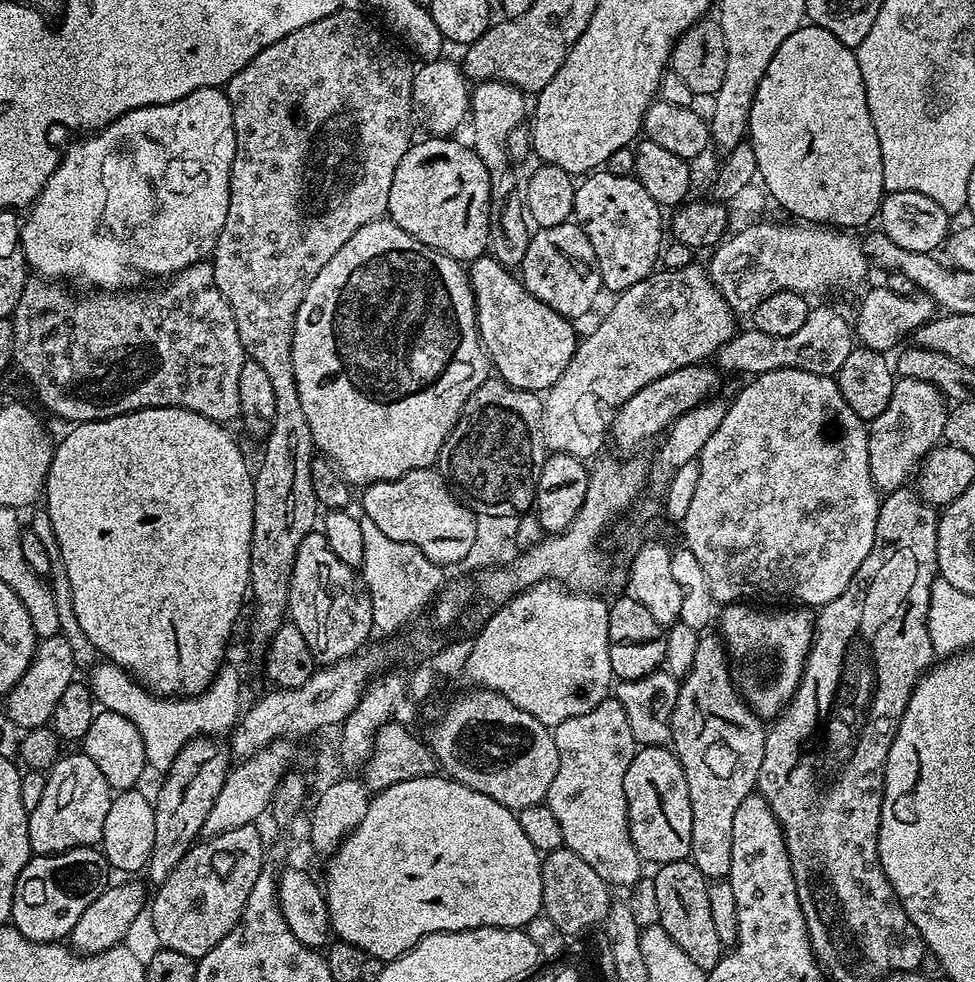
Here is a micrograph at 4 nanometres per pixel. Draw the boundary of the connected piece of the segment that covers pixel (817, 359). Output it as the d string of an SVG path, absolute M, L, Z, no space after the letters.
M811 307L804 325L788 337L774 337L757 328L739 331L723 344L715 355L715 361L724 370L744 372L746 376L760 375L776 369L806 370L807 373L833 377L842 363L852 353L854 332L851 325L830 309Z

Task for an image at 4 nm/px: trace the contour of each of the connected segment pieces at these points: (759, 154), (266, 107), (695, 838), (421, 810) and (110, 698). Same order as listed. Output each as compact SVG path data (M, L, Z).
M809 23L807 26L801 26L794 34L790 34L790 38L786 38L786 42L782 42L782 46L778 46L778 54L774 54L774 58L770 58L770 66L766 66L766 74L762 74L762 82L758 82L758 90L754 94L754 102L750 110L750 118L748 119L747 139L751 141L754 148L754 158L757 159L757 170L762 178L766 180L766 185L770 188L770 193L774 194L779 207L785 212L793 212L796 217L804 222L811 222L816 226L835 226L840 230L852 230L848 228L856 228L859 224L864 224L867 220L875 221L880 211L880 203L884 201L884 179L882 178L882 146L878 146L878 134L874 130L874 122L870 118L870 106L866 102L866 90L862 82L862 70L858 70L858 62L856 61L856 53L853 49L846 47L842 42L838 42L838 38L834 38L834 34L830 34L830 30L822 30L817 24Z
M345 6L340 11L330 14L326 18L318 18L318 22L310 22L310 26L302 26L302 30L294 30L286 34L286 38L278 38L270 46L266 46L234 78L230 78L226 85L228 101L232 103L232 125L236 135L236 153L230 174L230 206L226 214L226 222L216 239L216 247L210 253L210 263L214 270L214 282L218 290L222 290L222 298L230 306L234 314L234 322L238 326L238 338L244 347L247 359L258 362L266 370L274 388L274 418L272 428L266 437L268 445L264 448L264 461L254 472L252 485L254 486L254 530L252 531L252 565L250 566L250 596L256 599L256 613L248 624L248 636L252 639L252 648L263 653L274 638L276 631L286 622L288 616L288 595L290 594L290 578L294 574L294 558L298 554L298 546L302 546L302 538L310 534L318 524L318 505L314 498L314 486L310 482L310 466L314 459L314 445L310 434L310 422L306 422L306 414L302 414L302 402L298 402L298 390L294 382L294 366L292 365L292 327L296 321L296 311L302 302L304 292L310 282L338 254L342 246L362 226L371 220L379 220L387 213L388 199L390 198L390 182L394 182L394 170L398 170L398 162L402 162L402 154L412 147L412 124L414 113L412 111L412 78L414 64L409 53L403 47L391 44L366 17L355 12L351 6Z
M704 634L699 637L697 649L695 651L693 668L683 676L680 685L680 693L678 694L678 702L672 711L672 739L674 751L681 766L684 767L684 777L686 778L686 790L690 790L690 814L692 815L692 829L690 830L690 838L692 839L692 855L690 857L692 863L698 866L698 870L702 875L709 878L724 878L727 877L730 870L730 838L734 831L734 814L738 811L738 806L742 806L742 798L753 795L756 788L756 776L760 773L762 766L762 758L764 757L764 738L766 735L765 725L762 723L759 716L752 711L745 703L743 696L740 693L737 681L734 679L734 672L728 669L730 665L730 656L724 647L724 641L719 635Z
M443 774L412 778L400 781L375 793L368 801L366 814L362 814L362 822L347 836L335 852L331 853L328 873L322 879L322 889L328 904L331 931L336 940L345 940L361 948L367 955L385 962L397 960L403 952L409 952L424 936L435 932L470 932L474 928L519 928L523 929L544 908L542 898L542 856L526 838L520 825L520 817L513 809L494 802L494 798L486 798L486 794L478 794L478 790L470 790L470 786L462 786L457 780Z
M108 664L92 672L90 687L96 703L106 711L128 718L137 727L145 744L145 758L149 769L167 773L169 766L191 740L198 736L216 734L219 728L231 729L241 715L240 676L229 666L221 667L210 687L199 696L165 698L149 692L143 684L132 679L116 664Z

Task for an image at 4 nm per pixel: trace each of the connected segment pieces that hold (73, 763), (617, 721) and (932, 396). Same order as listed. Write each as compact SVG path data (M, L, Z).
M61 755L47 773L46 790L42 802L28 814L30 846L37 856L49 856L71 848L91 848L103 838L103 823L109 813L114 789L108 784L102 770L89 756Z
M609 698L602 701L598 706L594 706L594 710L586 710L584 714L566 718L561 724L555 725L552 737L558 746L558 774L554 774L554 782L550 782L546 803L550 810L554 810L554 818L558 818L558 823L562 825L564 847L574 854L578 854L578 858L582 858L582 862L586 862L586 866L590 866L590 870L594 870L594 874L598 874L598 878L602 878L605 884L609 886L617 884L618 887L627 889L641 879L642 876L642 872L640 872L642 861L640 855L636 853L636 847L630 838L630 830L628 829L628 803L626 802L626 790L624 789L624 775L629 766L632 765L632 759L638 747L634 734L630 730L630 718L626 718L626 710L615 698Z
M897 379L890 394L890 406L868 424L870 474L883 478L904 476L911 468L913 471L937 443L937 434L943 433L945 415L946 397L934 385L921 380Z

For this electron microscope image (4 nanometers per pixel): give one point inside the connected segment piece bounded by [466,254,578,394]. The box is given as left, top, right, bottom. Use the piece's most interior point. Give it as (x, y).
(530, 344)

